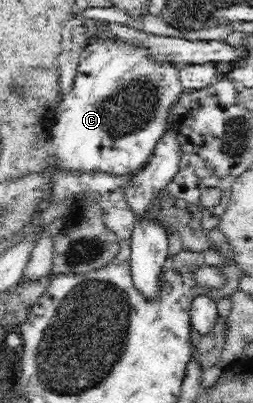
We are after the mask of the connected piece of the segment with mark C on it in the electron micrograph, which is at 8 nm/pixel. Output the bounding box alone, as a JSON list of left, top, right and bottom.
[48,30,185,176]

